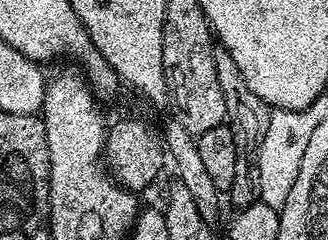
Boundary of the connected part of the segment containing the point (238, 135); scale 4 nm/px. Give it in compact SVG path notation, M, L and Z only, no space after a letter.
M221 46L216 47L213 54L213 67L217 70L217 83L221 86L221 95L225 98L225 123L233 130L233 142L237 142L237 166L233 173L233 186L229 190L229 196L236 209L248 208L259 200L261 178L257 170L257 158L263 135L269 130L269 118L273 109L264 100L257 98L253 90L249 90L237 62L233 62L233 58Z

